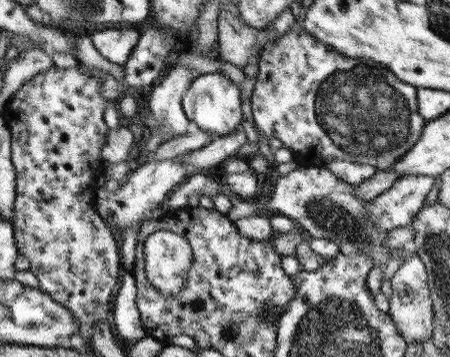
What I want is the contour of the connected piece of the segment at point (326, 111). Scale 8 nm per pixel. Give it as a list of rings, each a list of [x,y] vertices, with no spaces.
[[[295,23],[277,39],[265,42],[260,50],[257,69],[253,89],[250,93],[250,108],[251,117],[253,117],[256,130],[258,131],[258,143],[262,137],[265,139],[275,137],[275,139],[281,141],[282,147],[290,149],[294,155],[307,155],[309,160],[305,161],[305,166],[325,168],[327,162],[338,159],[339,161],[371,165],[377,171],[387,169],[394,161],[403,157],[408,149],[414,146],[427,122],[416,107],[416,88],[413,85],[406,84],[397,79],[386,67],[373,60],[343,57],[343,54],[339,53],[335,48],[332,48],[325,42],[320,42],[317,38],[311,37],[304,29],[298,28]]]

